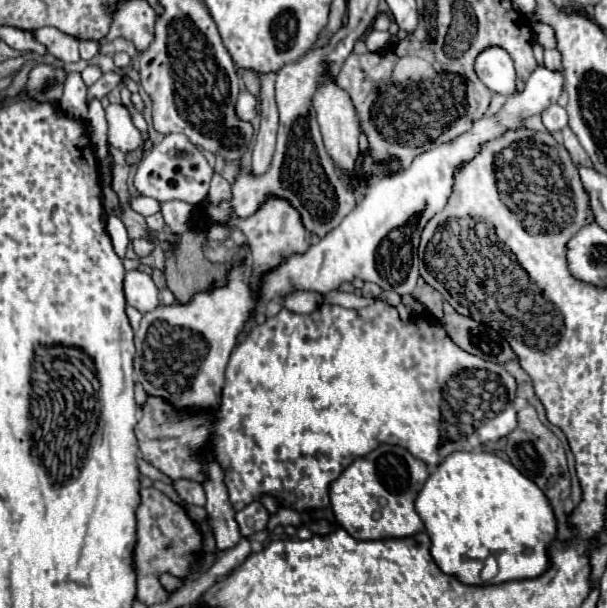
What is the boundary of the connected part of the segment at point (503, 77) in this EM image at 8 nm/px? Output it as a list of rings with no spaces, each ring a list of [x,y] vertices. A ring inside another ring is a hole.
[[[488,48],[476,60],[478,78],[492,90],[502,96],[516,92],[516,72],[512,58],[502,48]]]

